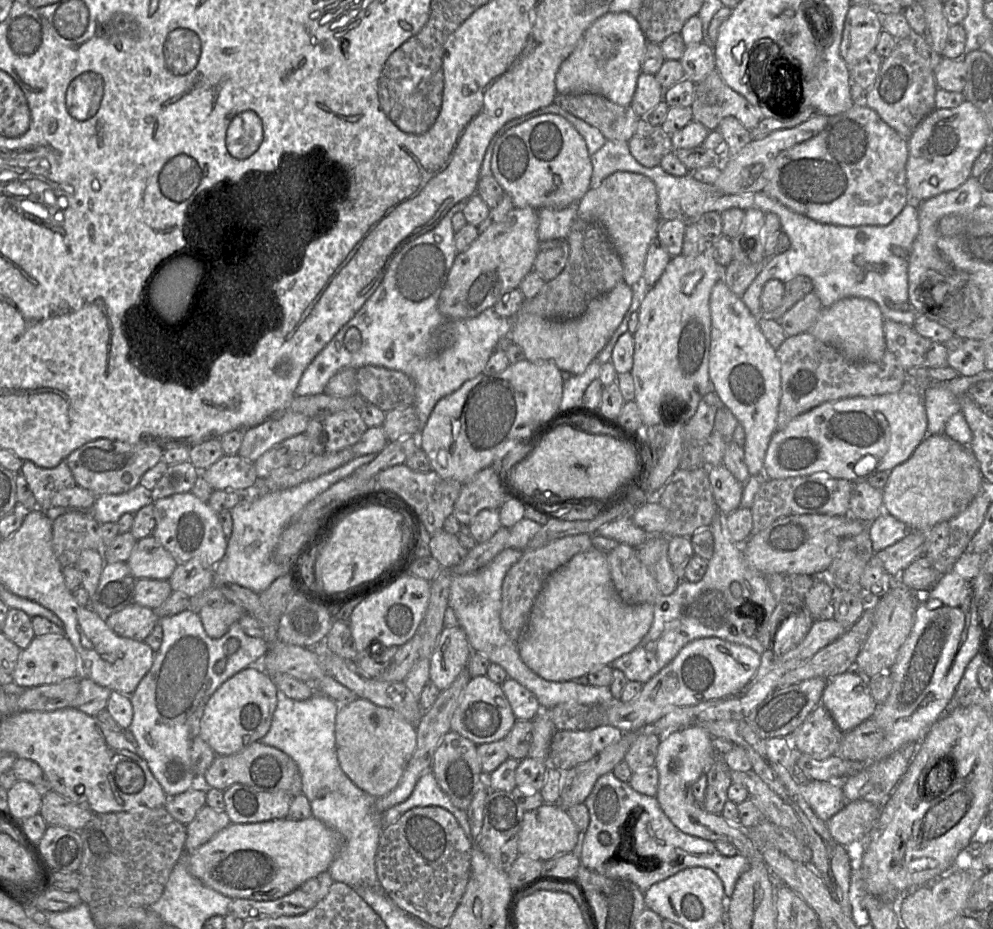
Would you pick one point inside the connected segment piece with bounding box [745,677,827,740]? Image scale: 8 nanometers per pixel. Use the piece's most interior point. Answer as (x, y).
(785, 708)

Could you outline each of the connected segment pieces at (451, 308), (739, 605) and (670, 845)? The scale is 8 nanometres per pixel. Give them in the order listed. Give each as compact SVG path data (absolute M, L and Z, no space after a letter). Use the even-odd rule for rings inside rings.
M514 207L500 222L490 226L479 234L476 240L463 252L458 253L447 281L440 293L438 309L449 319L467 319L479 315L488 308L493 308L504 294L519 287L524 277L533 271L534 261L539 252L538 210Z
M718 510L709 526L714 538L714 552L702 580L698 582L680 581L673 593L658 597L654 604L653 623L648 633L631 652L620 656L610 664L613 669L622 671L628 681L646 683L668 665L685 645L695 639L717 637L735 643L733 634L738 632L747 637L753 637L753 643L746 646L758 654L762 655L767 649L770 649L770 617L778 603L764 575L748 565L741 544L737 544L733 540L727 527L727 516ZM733 582L741 585L742 595L740 597L735 597L731 592L730 587ZM755 639L760 641L760 645L754 642Z
M612 772L597 779L584 804L588 809L590 819L580 840L579 858L581 864L608 878L631 881L643 893L653 884L665 880L683 869L704 867L713 870L719 876L724 885L724 892L730 898L737 880L750 867L749 860L743 855L725 856L717 850L714 842L681 831L665 815L656 797L635 791L628 782L619 780Z

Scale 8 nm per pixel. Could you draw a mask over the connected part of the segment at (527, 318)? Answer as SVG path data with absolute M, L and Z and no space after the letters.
M624 281L611 291L593 299L585 312L571 320L552 320L537 315L523 315L513 322L511 340L520 346L530 362L553 362L560 371L582 374L597 357L621 324L632 302L633 291Z

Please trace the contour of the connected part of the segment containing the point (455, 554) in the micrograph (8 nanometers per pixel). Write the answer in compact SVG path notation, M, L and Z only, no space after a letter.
M441 530L431 536L431 556L435 558L442 568L450 569L462 562L468 551L461 545L456 535Z

